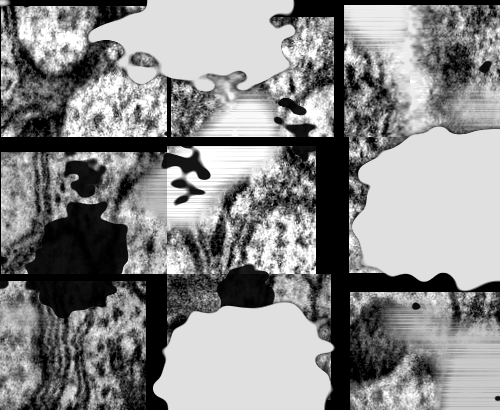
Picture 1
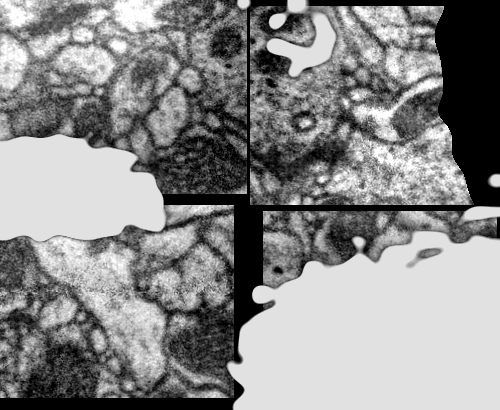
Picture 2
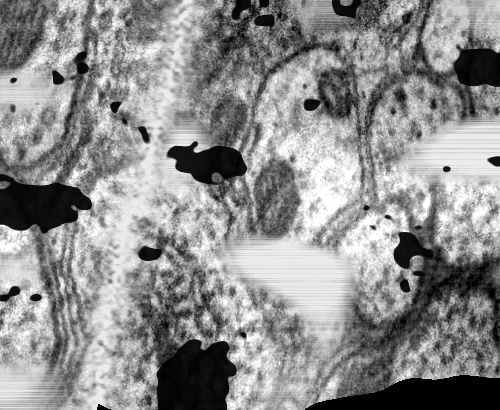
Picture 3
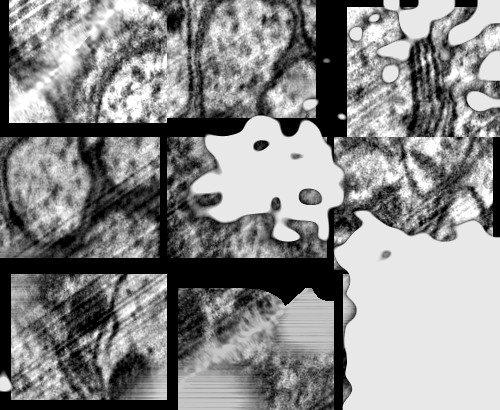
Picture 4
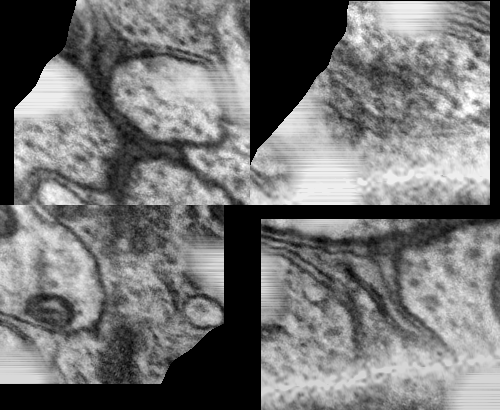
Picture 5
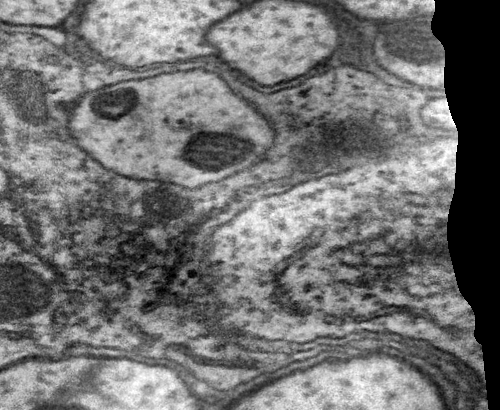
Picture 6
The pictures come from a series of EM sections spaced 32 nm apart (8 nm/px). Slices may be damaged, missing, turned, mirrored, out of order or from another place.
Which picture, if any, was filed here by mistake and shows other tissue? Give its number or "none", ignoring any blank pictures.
2

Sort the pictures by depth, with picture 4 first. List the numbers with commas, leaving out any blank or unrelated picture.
4, 3, 5, 1, 6

